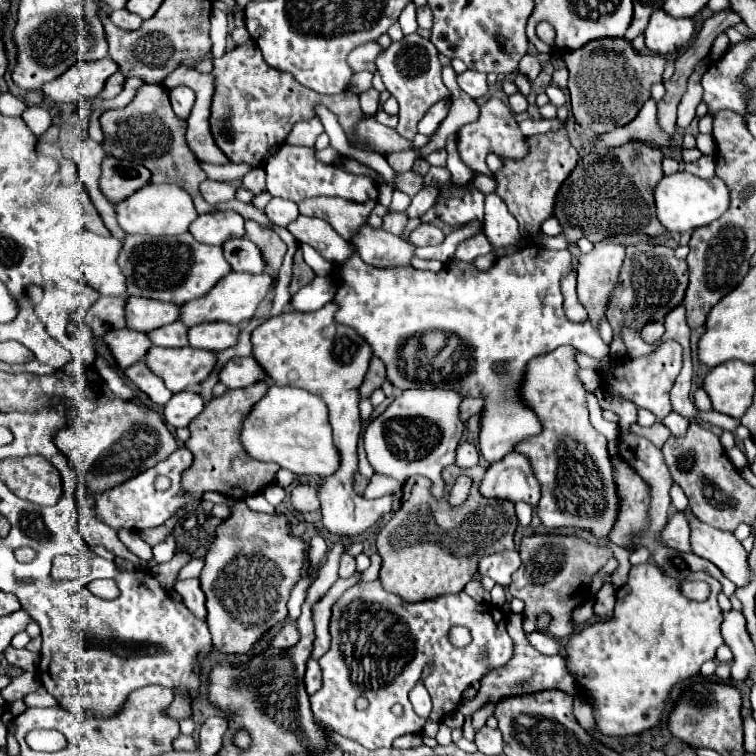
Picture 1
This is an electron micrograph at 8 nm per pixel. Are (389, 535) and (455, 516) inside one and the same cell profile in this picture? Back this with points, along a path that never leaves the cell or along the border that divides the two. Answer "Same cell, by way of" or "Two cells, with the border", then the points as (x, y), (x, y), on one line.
Same cell, by way of (428, 537)

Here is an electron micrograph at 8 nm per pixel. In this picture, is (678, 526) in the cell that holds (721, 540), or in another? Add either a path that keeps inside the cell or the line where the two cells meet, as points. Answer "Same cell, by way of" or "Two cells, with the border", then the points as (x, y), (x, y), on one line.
Two cells, with the border (683, 512), (684, 514), (686, 514), (686, 518), (690, 521), (691, 552)

